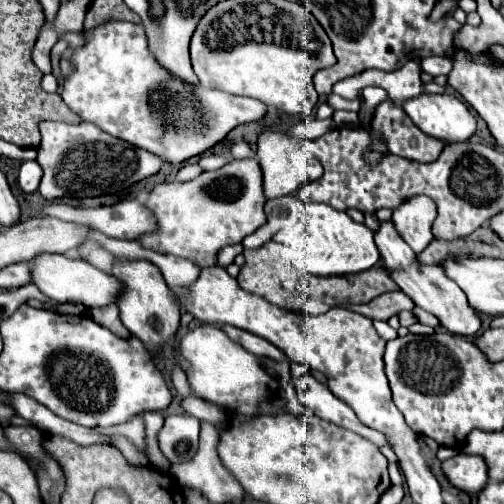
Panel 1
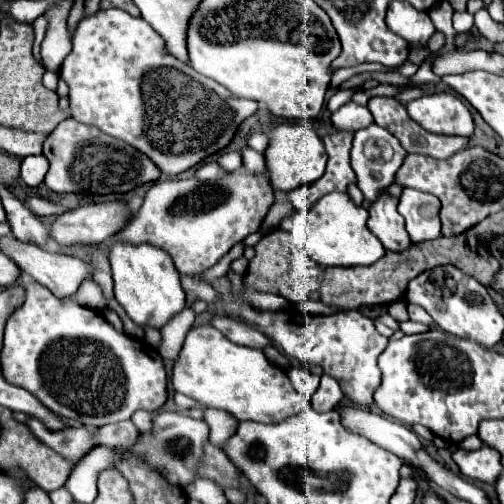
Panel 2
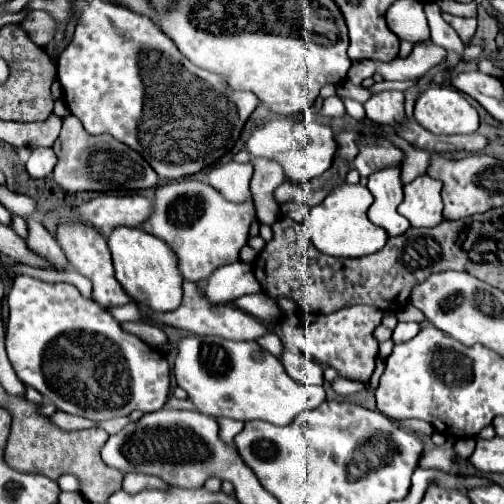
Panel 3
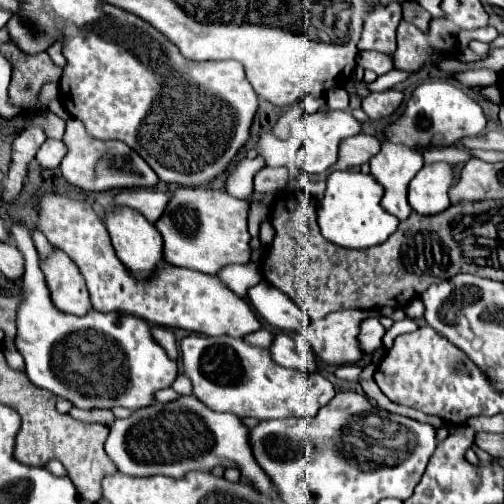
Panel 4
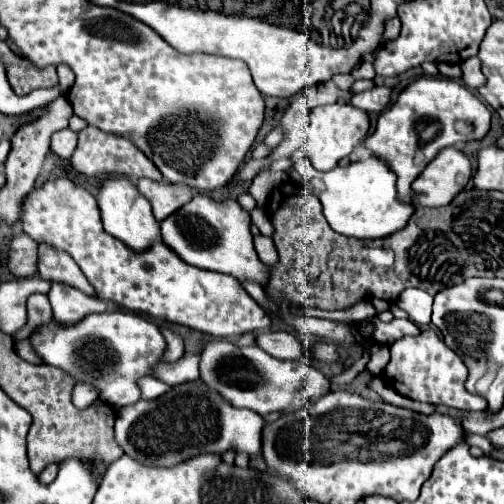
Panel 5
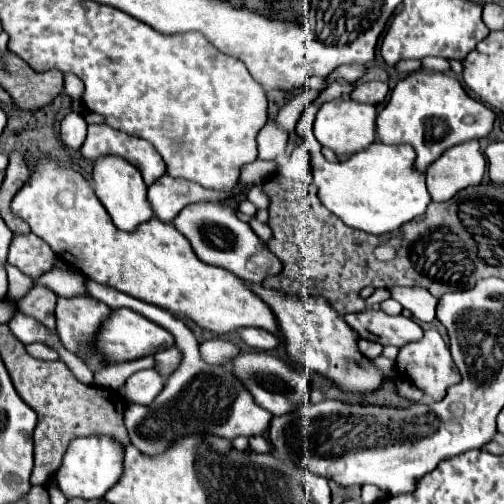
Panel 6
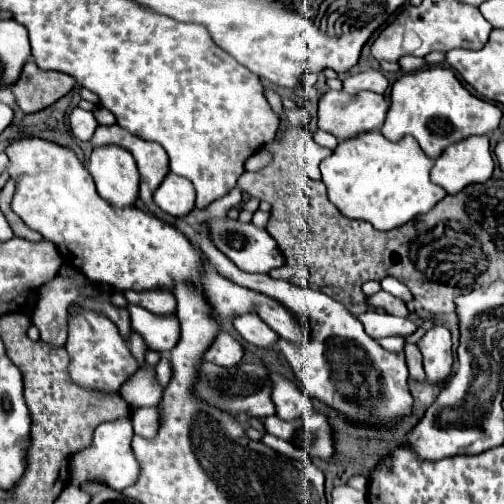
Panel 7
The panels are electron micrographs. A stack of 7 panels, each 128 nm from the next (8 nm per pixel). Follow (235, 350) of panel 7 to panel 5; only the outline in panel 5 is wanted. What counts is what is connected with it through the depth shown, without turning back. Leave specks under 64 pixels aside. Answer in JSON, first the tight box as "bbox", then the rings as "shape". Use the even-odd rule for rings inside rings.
{"bbox":[72,354,198,408],"shape":[[[198,354],[188,356],[188,358],[180,358],[176,364],[166,362],[164,366],[158,366],[158,378],[162,382],[166,382],[168,386],[196,380],[198,378]],[[78,382],[78,384],[74,386],[72,404],[74,404],[76,408],[88,408],[96,398],[98,398],[98,392],[96,392],[94,386],[84,384],[84,382]]]}

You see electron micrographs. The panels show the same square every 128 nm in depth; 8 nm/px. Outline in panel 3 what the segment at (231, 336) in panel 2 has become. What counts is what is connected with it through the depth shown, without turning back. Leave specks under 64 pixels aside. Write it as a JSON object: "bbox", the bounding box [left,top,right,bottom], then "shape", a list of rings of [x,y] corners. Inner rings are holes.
{"bbox":[140,282,268,342],"shape":[[[184,282],[184,302],[178,310],[172,310],[172,312],[166,312],[166,314],[148,314],[148,310],[144,306],[140,310],[146,318],[152,318],[154,322],[160,320],[162,324],[182,328],[182,330],[188,330],[188,332],[194,332],[194,334],[214,334],[214,336],[222,336],[222,338],[228,338],[228,340],[248,342],[248,340],[258,340],[268,332],[264,324],[260,324],[256,318],[252,318],[250,314],[244,314],[242,310],[238,310],[232,304],[218,304],[218,306],[208,304],[206,298],[204,298],[204,292],[194,282]]]}

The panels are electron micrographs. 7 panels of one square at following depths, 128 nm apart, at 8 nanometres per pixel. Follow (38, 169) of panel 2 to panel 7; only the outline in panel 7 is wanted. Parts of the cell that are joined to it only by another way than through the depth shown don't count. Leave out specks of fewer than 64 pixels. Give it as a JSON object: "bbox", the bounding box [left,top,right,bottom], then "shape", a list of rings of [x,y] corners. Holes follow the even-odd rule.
{"bbox":[70,108,98,140],"shape":[[[74,108],[70,114],[70,132],[78,138],[78,140],[90,140],[94,130],[96,130],[98,122],[94,120],[92,112],[86,112],[82,108]]]}

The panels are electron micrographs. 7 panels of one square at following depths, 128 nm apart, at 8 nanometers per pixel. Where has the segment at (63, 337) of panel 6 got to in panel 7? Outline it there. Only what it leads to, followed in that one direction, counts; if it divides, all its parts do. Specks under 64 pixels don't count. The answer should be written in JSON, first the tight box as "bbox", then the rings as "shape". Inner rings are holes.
{"bbox":[66,308,138,392],"shape":[[[76,308],[74,314],[68,314],[68,340],[66,352],[70,354],[70,378],[84,386],[96,388],[102,392],[118,392],[124,380],[136,372],[138,362],[128,350],[126,340],[120,336],[116,324],[106,318],[102,312]]]}

